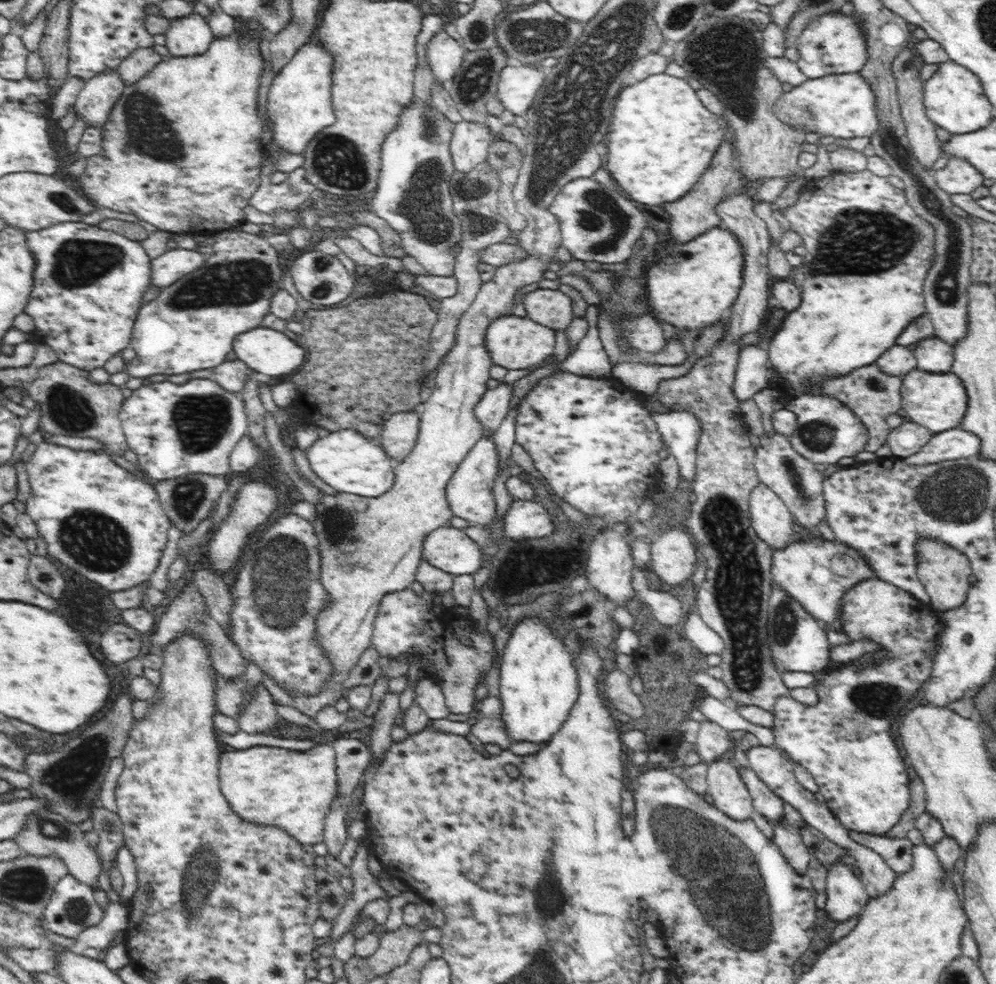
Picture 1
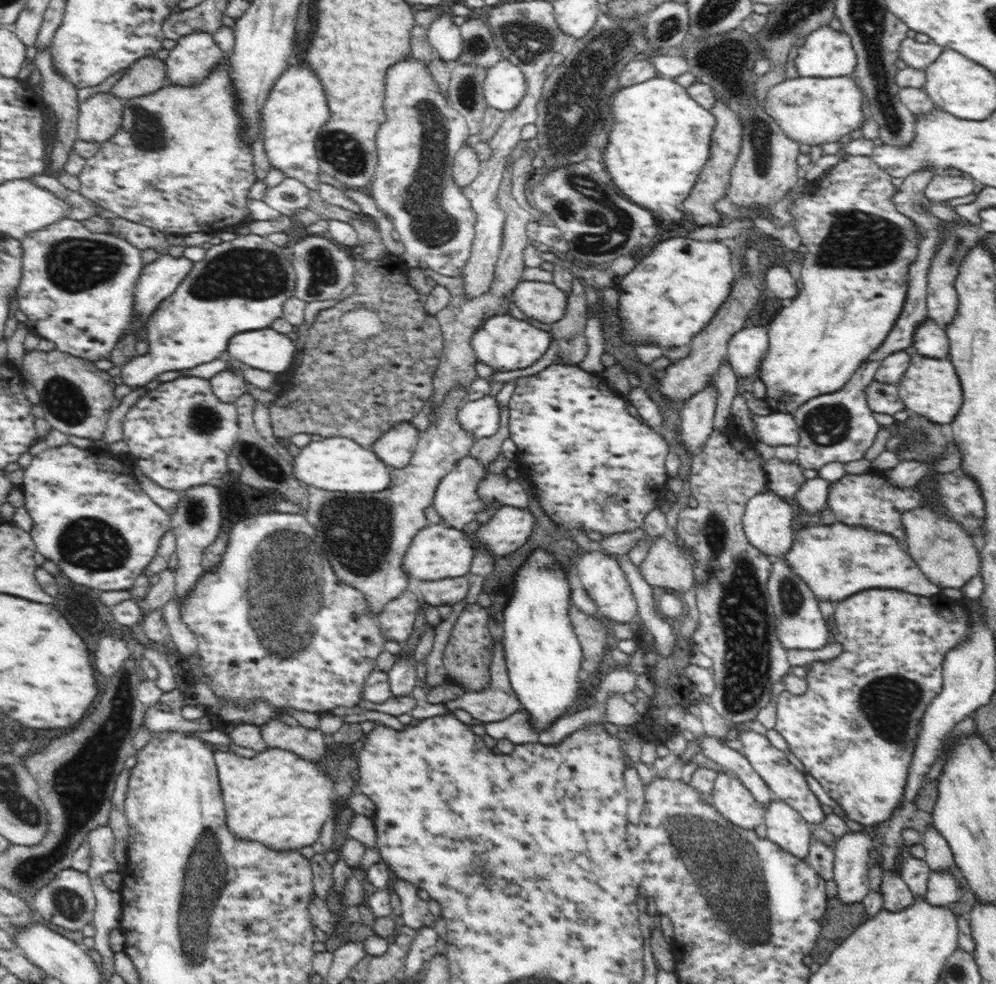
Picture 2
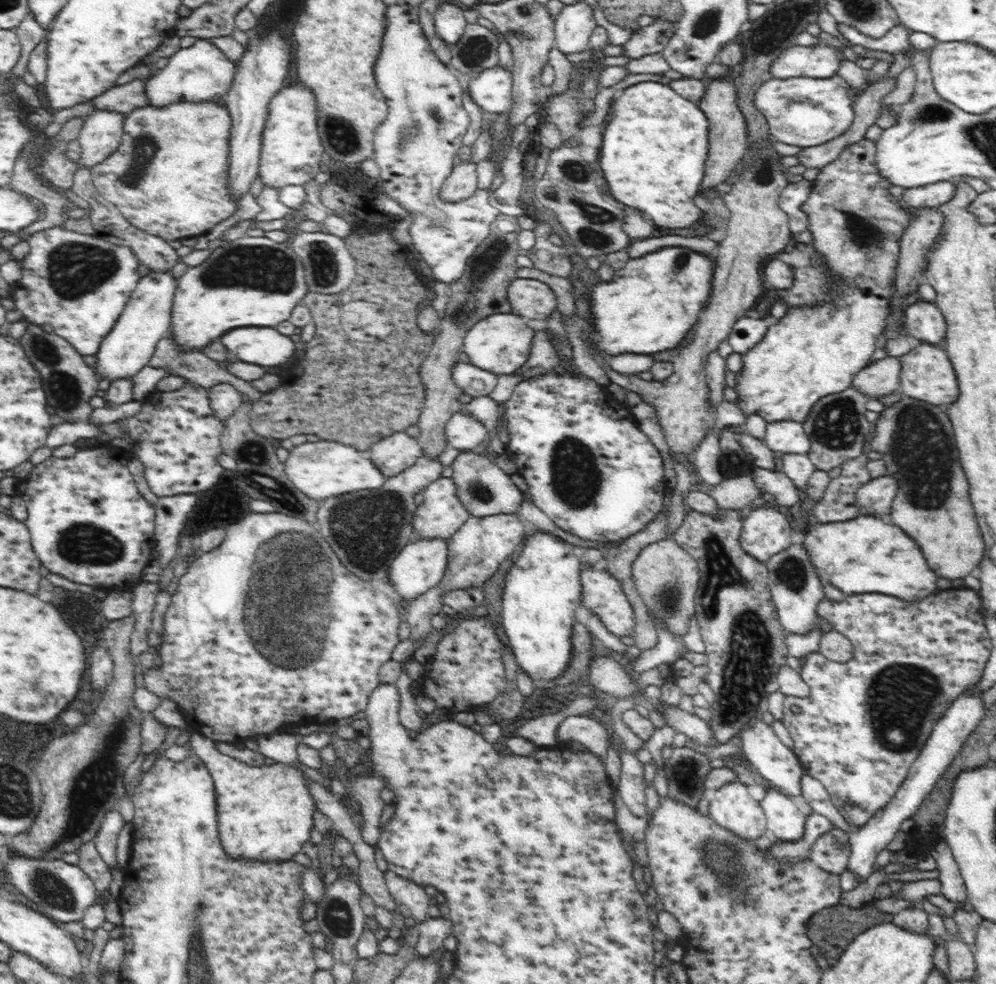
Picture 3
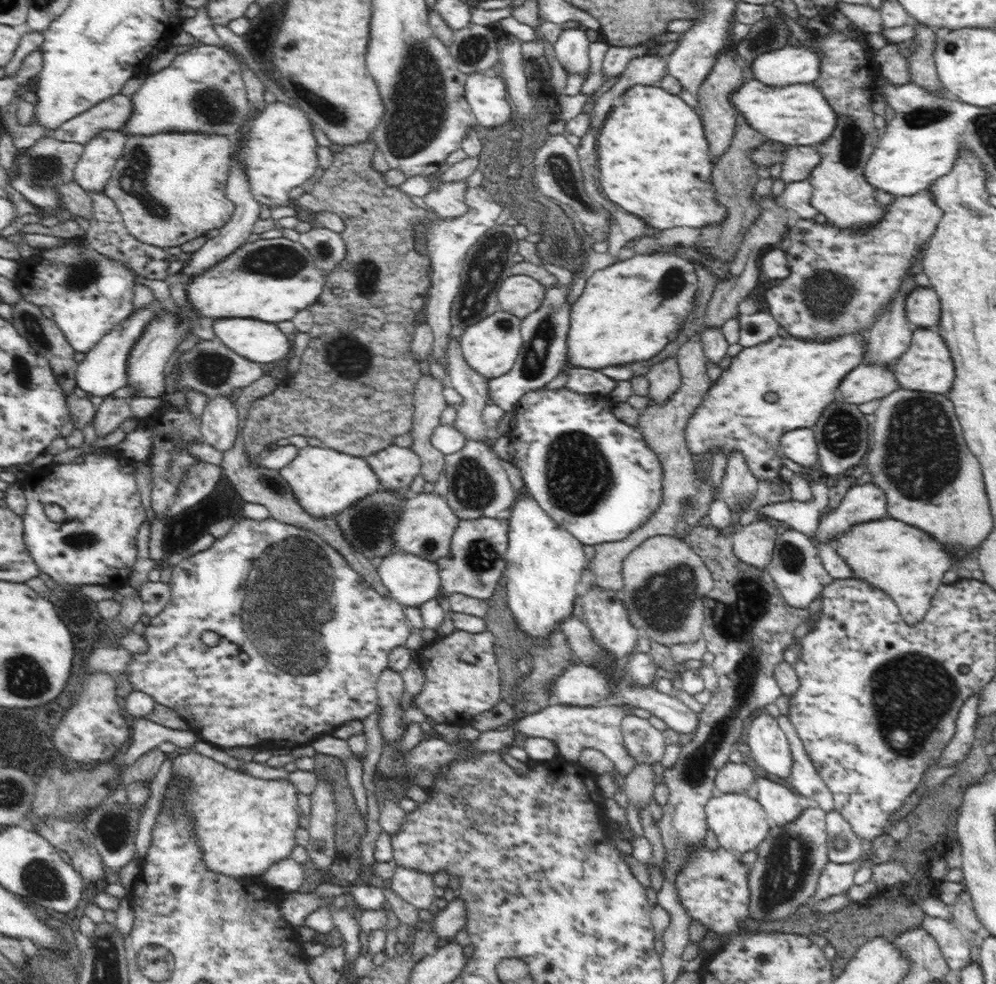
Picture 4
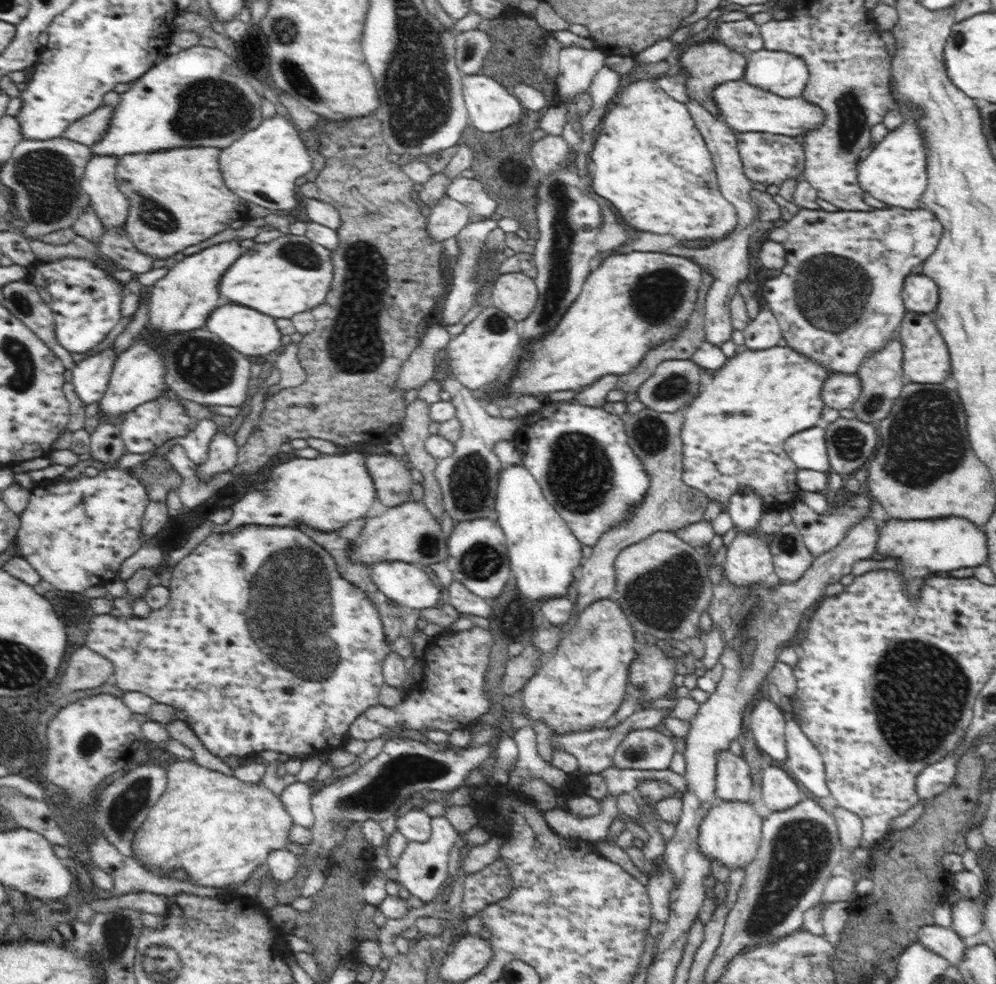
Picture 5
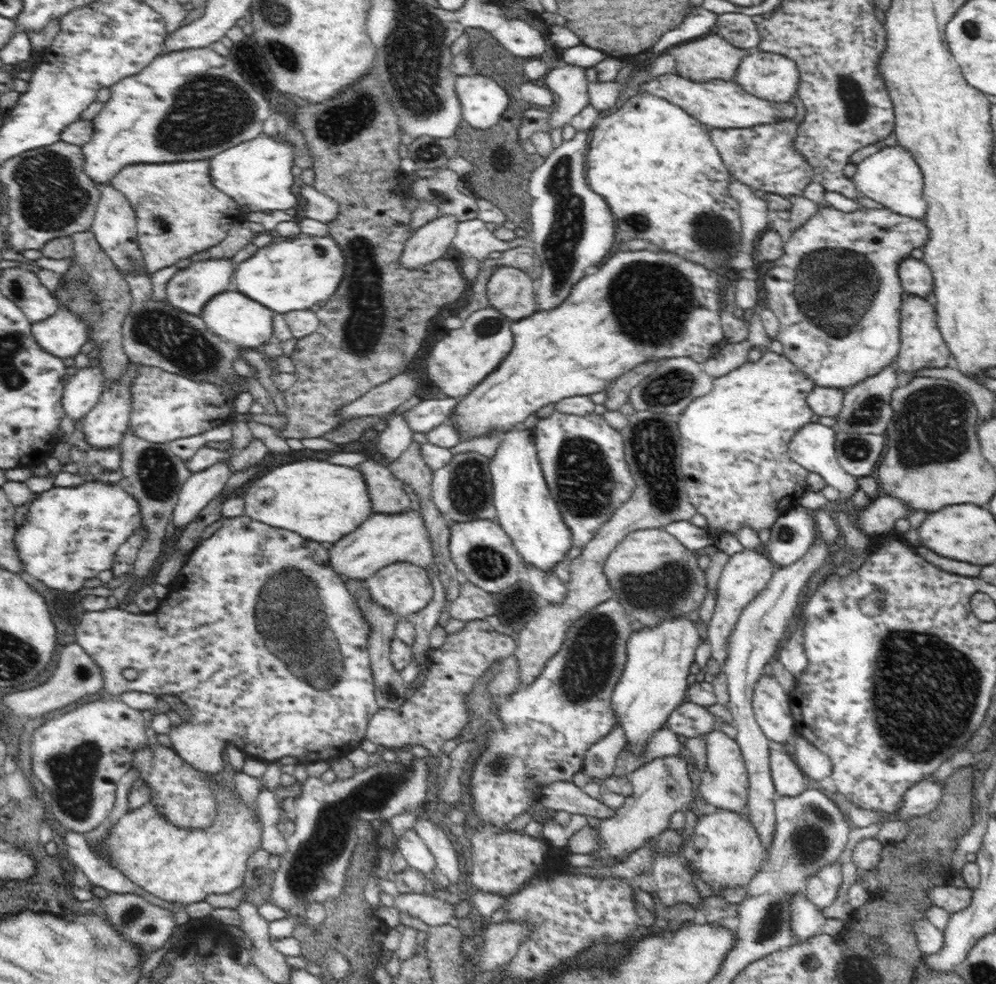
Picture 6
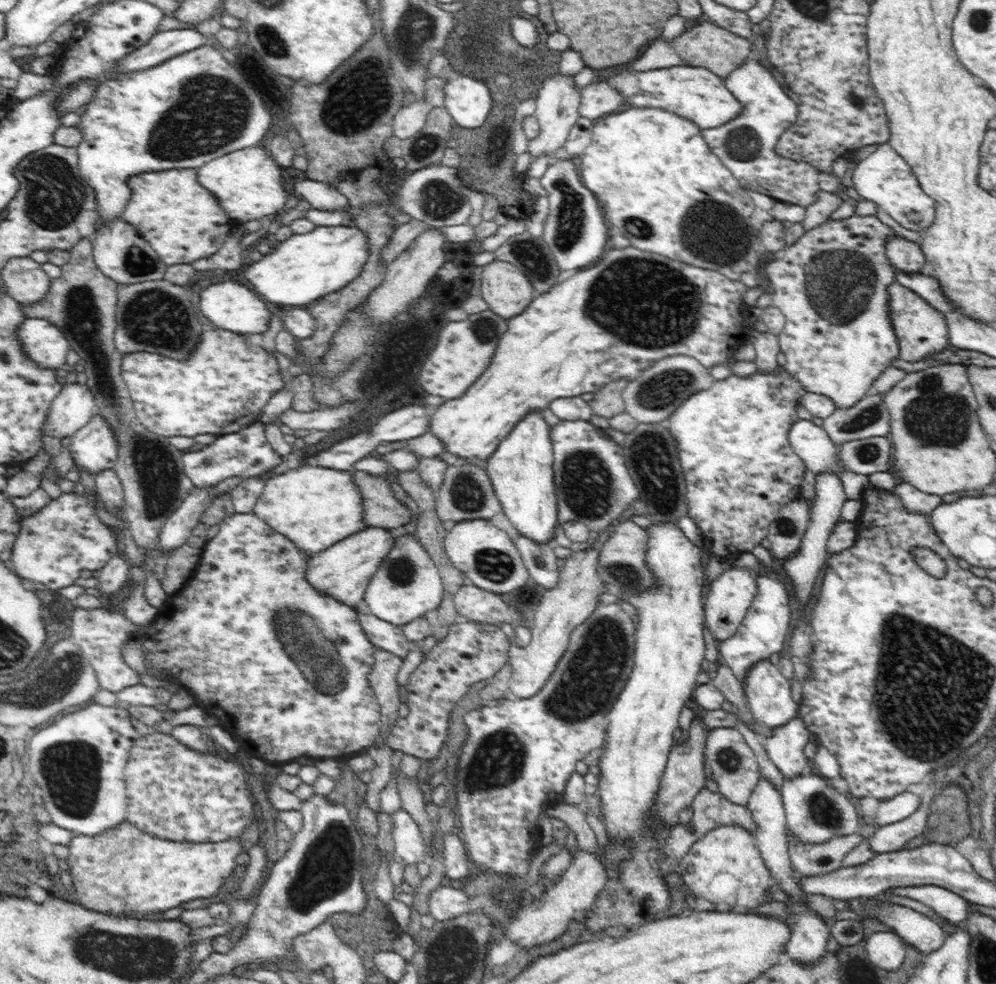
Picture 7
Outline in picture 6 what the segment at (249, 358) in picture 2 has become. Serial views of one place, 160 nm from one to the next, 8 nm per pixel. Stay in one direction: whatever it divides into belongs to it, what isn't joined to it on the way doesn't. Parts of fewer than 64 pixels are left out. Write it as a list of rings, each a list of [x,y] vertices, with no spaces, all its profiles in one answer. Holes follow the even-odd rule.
[[[224,291],[208,300],[200,315],[209,330],[224,341],[239,349],[253,349],[272,338],[274,313],[240,291]]]

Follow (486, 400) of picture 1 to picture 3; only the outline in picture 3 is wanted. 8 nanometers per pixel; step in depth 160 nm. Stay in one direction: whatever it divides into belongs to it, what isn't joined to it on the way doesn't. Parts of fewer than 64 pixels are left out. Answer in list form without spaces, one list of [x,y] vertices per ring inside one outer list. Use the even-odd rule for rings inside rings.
[[[454,413],[444,428],[445,441],[456,450],[479,450],[487,442],[487,430],[473,416]]]

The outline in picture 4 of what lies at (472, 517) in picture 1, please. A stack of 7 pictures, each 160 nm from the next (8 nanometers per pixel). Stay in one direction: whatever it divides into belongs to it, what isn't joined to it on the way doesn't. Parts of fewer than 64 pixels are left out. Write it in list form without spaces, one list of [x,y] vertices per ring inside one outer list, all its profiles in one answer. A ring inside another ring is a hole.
[[[432,492],[410,494],[405,500],[399,519],[392,527],[393,547],[400,552],[415,554],[424,560],[437,562],[440,558],[448,556],[454,531],[460,521],[461,519],[448,506],[445,497]]]

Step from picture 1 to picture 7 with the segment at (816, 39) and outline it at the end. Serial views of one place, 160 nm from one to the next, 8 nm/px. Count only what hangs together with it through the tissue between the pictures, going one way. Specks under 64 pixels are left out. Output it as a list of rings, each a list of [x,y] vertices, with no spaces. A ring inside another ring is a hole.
[[[751,57],[724,78],[724,84],[738,98],[742,112],[724,126],[702,131],[702,137],[714,155],[744,189],[803,207],[816,202],[820,192],[820,173],[806,162],[792,162],[775,151],[778,140],[792,127],[799,114],[796,102],[782,89],[783,81],[774,76],[770,68],[760,64],[758,59]]]

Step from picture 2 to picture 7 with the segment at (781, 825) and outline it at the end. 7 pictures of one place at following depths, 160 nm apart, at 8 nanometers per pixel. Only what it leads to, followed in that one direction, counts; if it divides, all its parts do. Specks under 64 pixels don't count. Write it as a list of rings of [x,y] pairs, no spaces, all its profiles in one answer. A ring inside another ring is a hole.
[[[800,717],[780,726],[771,729],[771,734],[766,738],[765,749],[768,757],[779,768],[785,779],[791,779],[802,775],[811,768],[810,759],[804,755],[804,746],[810,742],[810,732]]]

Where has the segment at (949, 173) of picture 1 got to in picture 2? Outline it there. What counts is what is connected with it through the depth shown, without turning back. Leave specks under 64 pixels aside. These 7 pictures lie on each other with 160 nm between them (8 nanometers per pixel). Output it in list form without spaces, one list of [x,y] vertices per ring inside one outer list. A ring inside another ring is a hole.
[[[945,172],[932,177],[926,185],[924,194],[933,202],[942,200],[952,200],[952,198],[962,198],[968,196],[974,190],[975,179],[968,175],[951,176]]]

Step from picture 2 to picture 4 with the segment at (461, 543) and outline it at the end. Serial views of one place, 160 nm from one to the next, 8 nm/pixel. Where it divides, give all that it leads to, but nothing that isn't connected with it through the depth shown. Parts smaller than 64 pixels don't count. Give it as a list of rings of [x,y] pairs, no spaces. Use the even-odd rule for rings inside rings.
[[[394,552],[383,558],[377,572],[394,600],[408,607],[435,599],[441,588],[437,563],[415,554]]]

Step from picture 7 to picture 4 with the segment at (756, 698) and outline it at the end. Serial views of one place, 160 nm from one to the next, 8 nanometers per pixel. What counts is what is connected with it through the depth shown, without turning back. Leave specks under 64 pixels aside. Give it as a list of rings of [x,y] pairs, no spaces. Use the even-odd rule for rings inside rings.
[[[767,712],[755,714],[746,725],[743,741],[750,747],[751,761],[762,770],[785,780],[791,775],[791,748],[777,718]]]

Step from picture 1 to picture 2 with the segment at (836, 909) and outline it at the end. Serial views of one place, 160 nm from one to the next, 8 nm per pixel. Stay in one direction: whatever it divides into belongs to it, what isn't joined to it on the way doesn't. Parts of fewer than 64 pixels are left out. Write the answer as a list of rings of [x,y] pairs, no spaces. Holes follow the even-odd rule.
[[[882,825],[865,827],[862,832],[848,831],[834,844],[834,876],[837,894],[844,903],[861,903],[870,894],[868,869],[873,864],[870,850],[874,849],[872,836],[880,833]]]

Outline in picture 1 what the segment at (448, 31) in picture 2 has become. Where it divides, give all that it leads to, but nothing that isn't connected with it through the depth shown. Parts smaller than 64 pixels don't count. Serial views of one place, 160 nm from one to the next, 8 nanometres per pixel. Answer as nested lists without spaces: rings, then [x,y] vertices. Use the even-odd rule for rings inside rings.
[[[444,30],[437,32],[425,48],[426,62],[435,73],[435,80],[442,85],[452,80],[462,66],[465,54],[466,50],[461,43]]]

